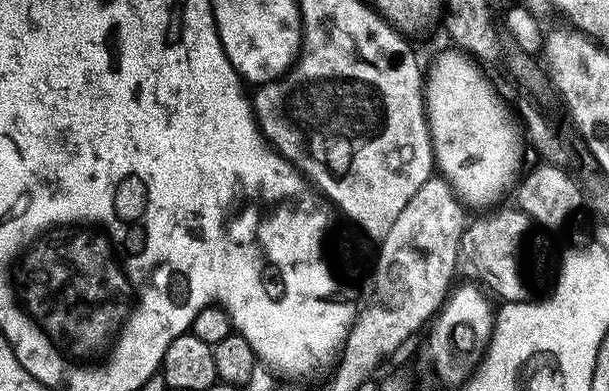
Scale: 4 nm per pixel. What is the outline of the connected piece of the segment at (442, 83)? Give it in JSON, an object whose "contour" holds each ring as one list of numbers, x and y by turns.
{"contour":[[449,48,443,54,438,54,434,58,434,63,431,64,430,70,425,71,424,74,424,97,426,100,426,122,430,125,430,143,434,149,434,164,437,173,441,175,451,187,454,193,467,207,471,206,486,206,482,208,494,208,499,205,502,201,501,198,505,196,506,193,513,191,515,189,516,183,519,181,520,175,523,173,522,170,522,153,528,150,527,143,524,141,524,130,514,119,514,114,512,111,506,107,506,102,504,99,498,95,498,90,496,87,490,83,490,78,481,70,479,63,475,61,469,53,463,52,458,48]]}

